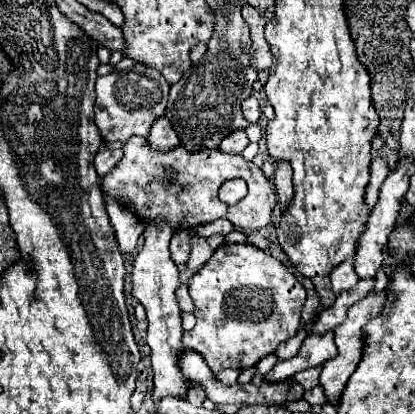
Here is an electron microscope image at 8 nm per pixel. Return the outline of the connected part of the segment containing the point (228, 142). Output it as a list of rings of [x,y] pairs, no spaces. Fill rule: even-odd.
[[[234,130],[230,136],[226,136],[220,144],[220,150],[230,152],[230,154],[242,154],[244,148],[248,146],[248,138],[244,134],[244,130]]]

